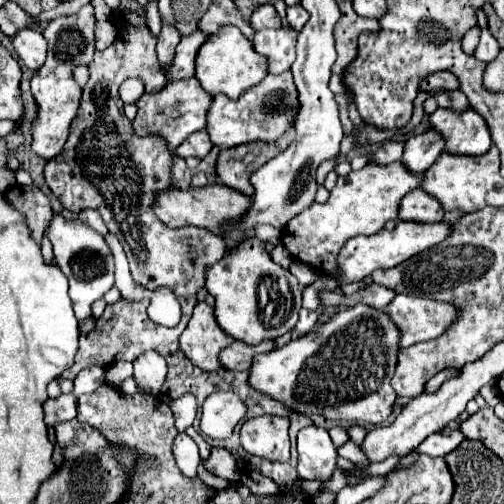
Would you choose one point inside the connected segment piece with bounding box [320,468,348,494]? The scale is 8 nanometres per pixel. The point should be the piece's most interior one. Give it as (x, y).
(338, 481)

